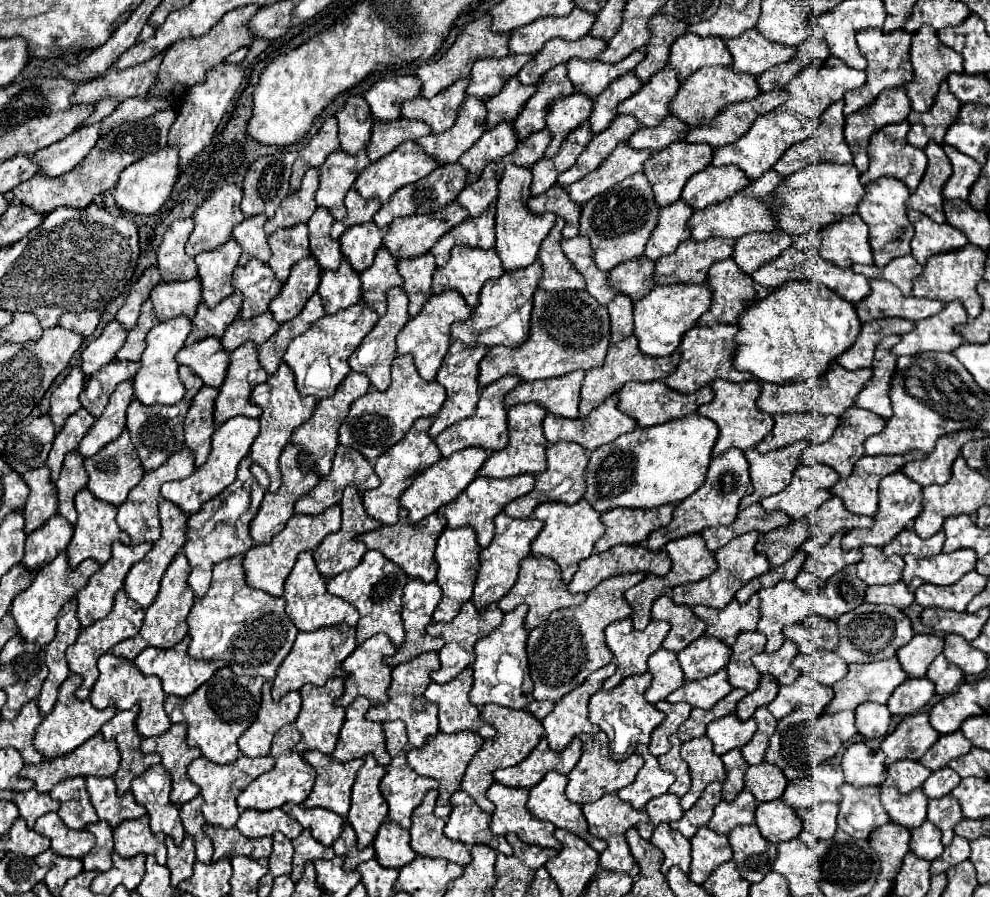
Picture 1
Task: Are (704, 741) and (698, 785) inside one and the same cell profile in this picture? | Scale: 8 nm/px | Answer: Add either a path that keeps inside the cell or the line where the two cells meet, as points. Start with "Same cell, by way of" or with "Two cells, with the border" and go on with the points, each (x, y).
Same cell, by way of (703, 763)

